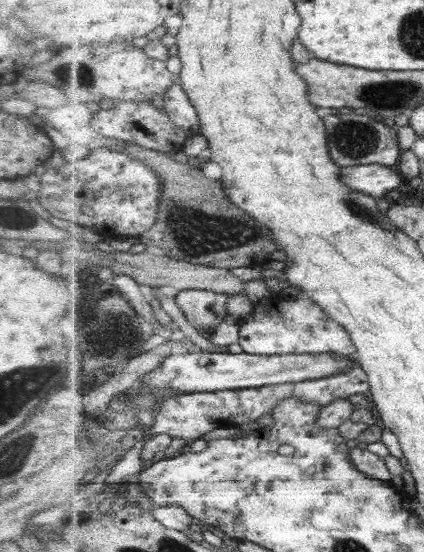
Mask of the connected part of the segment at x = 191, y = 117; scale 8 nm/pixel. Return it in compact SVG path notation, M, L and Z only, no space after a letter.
M180 83L173 85L163 97L164 109L174 124L187 132L189 131L191 135L200 133L197 109L192 105L189 95Z

